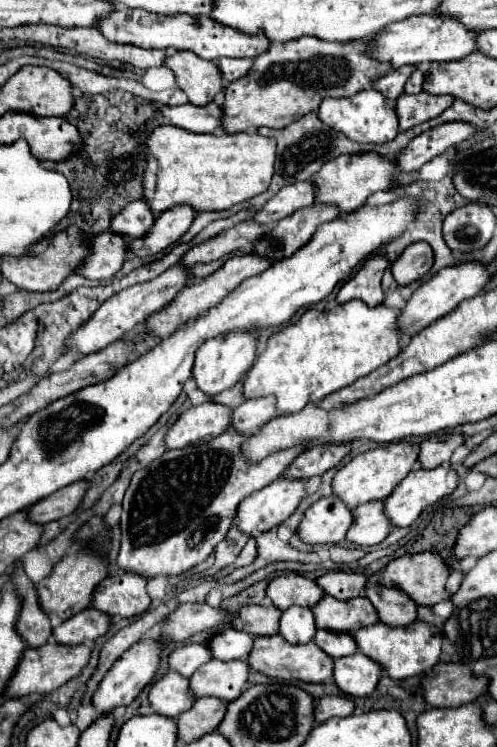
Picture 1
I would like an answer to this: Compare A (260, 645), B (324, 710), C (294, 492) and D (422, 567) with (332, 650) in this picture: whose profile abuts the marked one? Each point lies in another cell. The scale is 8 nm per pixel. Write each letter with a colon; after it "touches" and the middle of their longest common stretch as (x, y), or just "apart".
A: touches (322, 650)
B: apart
C: apart
D: apart

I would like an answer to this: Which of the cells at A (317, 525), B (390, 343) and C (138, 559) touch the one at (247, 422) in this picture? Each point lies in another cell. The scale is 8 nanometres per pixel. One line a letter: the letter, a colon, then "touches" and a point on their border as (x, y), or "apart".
A: apart
B: touches (265, 396)
C: touches (241, 432)

